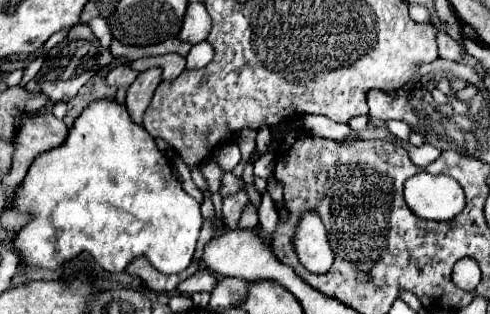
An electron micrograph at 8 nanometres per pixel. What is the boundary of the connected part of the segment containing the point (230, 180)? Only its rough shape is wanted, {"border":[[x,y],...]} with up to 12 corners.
{"border":[[223,174],[223,194],[247,192],[241,176]]}

